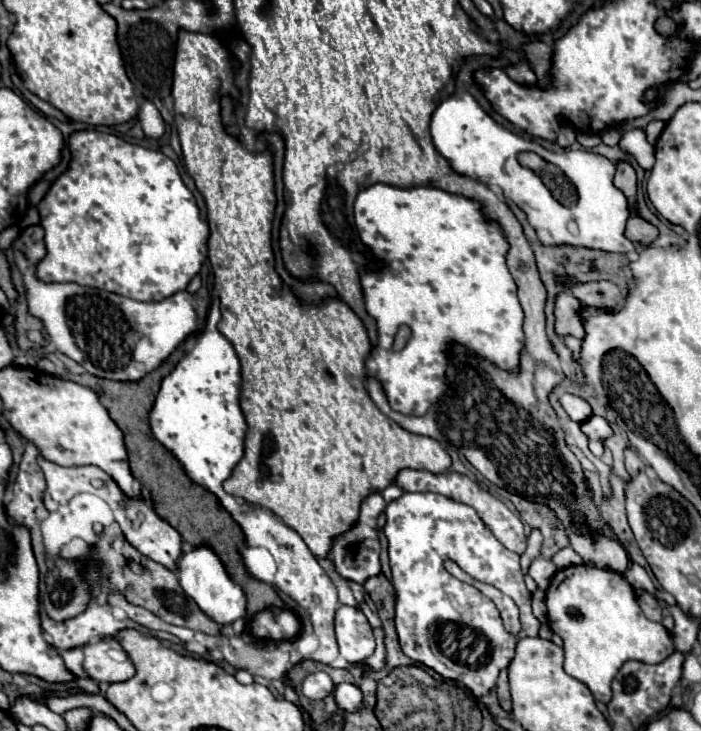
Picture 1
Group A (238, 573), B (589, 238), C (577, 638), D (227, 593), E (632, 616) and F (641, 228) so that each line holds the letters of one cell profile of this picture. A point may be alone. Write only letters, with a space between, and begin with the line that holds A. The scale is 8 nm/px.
A
B
C E
D
F

